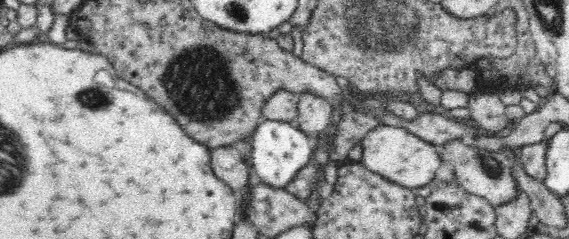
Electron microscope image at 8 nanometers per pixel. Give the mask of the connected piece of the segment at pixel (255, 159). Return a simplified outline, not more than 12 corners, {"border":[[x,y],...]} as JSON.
{"border":[[268,119],[250,136],[252,176],[284,188],[316,138]]}

